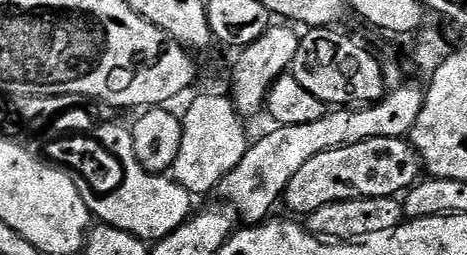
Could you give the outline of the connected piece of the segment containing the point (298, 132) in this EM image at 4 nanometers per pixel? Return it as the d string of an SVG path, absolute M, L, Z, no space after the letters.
M407 85L404 89L397 90L396 93L394 91L388 92L382 101L377 101L373 105L336 108L334 111L324 115L317 123L281 125L272 128L272 133L265 134L256 145L254 142L248 148L245 159L241 159L241 163L237 163L237 167L233 167L233 171L229 171L229 175L225 175L225 179L219 184L217 190L218 196L223 196L227 200L224 202L233 207L242 220L243 217L247 220L244 222L262 223L272 216L271 208L278 201L280 204L281 198L287 192L289 179L293 179L293 175L297 175L297 171L301 171L301 167L305 167L305 163L309 163L309 159L313 159L313 155L317 155L321 151L336 149L342 145L361 143L365 139L381 139L382 137L406 138L421 115L424 96L425 93L422 88L414 89L413 86Z

